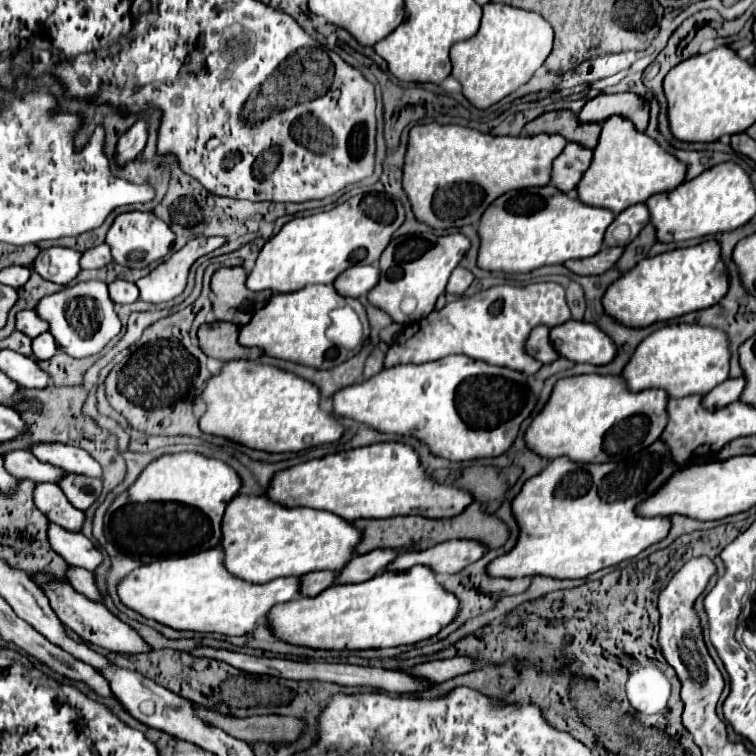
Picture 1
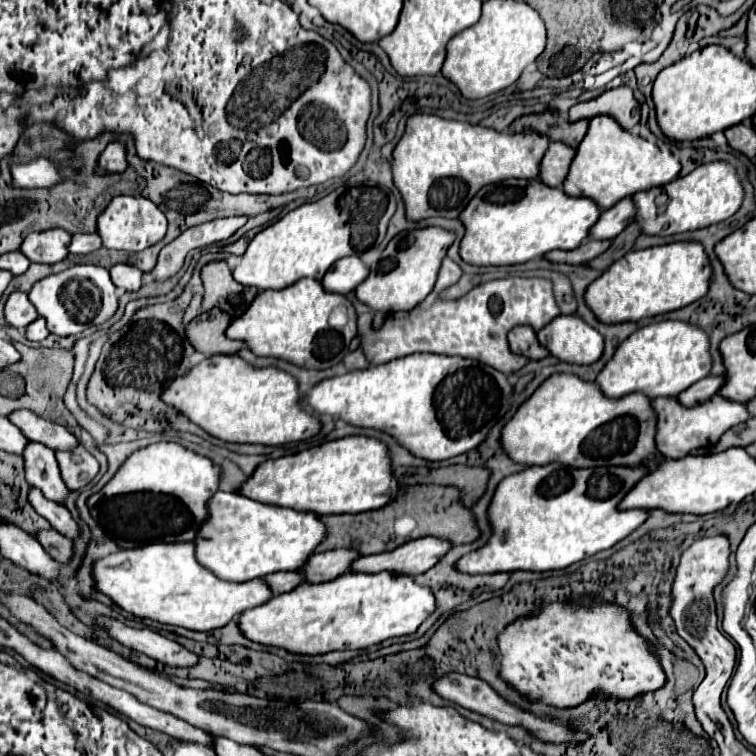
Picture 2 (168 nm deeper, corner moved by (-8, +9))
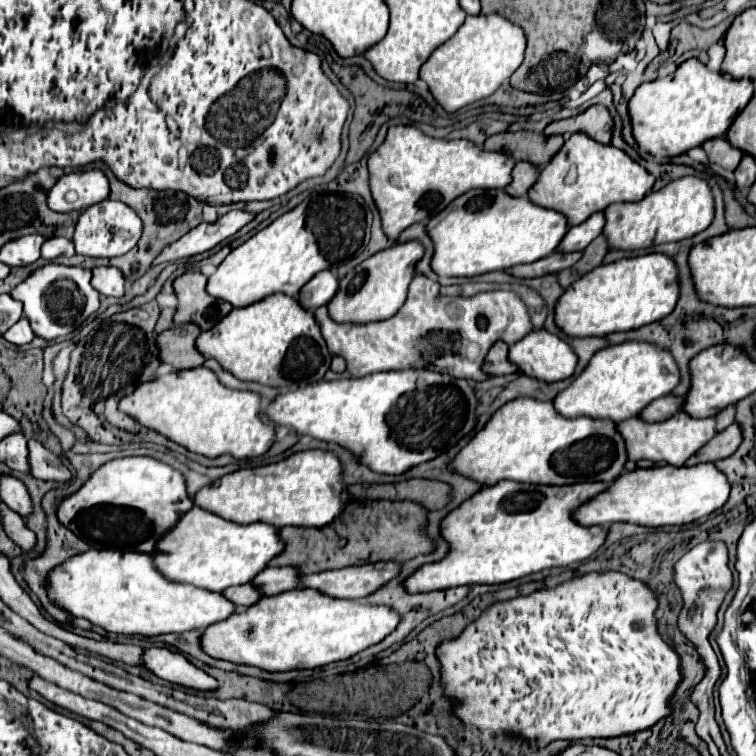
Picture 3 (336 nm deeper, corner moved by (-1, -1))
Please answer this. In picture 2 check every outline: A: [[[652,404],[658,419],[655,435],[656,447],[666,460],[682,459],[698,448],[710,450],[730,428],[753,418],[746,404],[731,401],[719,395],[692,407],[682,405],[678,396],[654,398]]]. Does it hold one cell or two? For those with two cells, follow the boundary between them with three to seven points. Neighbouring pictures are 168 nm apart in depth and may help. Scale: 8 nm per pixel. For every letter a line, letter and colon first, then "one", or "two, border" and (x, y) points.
A: one

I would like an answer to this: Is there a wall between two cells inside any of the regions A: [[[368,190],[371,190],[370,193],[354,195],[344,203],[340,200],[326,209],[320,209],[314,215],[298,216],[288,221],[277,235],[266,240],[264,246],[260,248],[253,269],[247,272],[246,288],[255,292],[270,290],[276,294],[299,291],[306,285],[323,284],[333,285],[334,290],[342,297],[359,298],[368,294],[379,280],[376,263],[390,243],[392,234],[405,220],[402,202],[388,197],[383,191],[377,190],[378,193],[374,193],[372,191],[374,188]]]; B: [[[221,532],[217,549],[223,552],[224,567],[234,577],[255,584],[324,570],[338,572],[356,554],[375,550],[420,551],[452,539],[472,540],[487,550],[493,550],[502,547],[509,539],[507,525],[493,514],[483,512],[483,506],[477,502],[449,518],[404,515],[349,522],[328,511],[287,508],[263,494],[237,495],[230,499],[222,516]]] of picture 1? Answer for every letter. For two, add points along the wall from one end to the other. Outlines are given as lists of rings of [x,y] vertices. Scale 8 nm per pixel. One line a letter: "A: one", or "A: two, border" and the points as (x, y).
A: two, border (375, 265), (372, 263), (353, 264), (346, 268), (333, 281), (333, 284)
B: two, border (351, 522), (352, 526), (361, 535), (354, 548), (357, 553)

